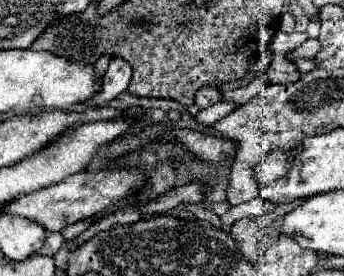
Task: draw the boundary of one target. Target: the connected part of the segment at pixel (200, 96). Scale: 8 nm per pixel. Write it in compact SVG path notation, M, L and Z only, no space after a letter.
M203 86L203 88L197 90L197 94L195 94L195 104L197 104L199 108L207 108L207 106L219 102L219 100L221 100L221 90L219 90L217 86Z

